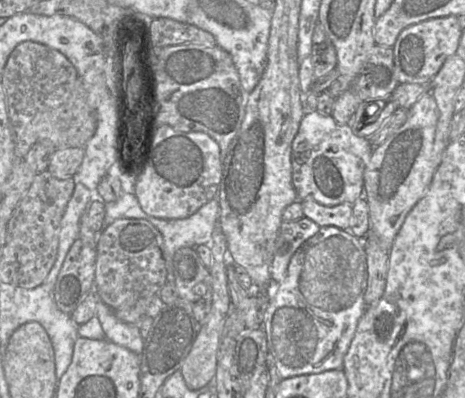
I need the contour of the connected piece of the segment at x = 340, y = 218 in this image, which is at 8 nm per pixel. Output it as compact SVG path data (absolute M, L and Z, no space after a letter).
M301 200L301 204L304 216L320 227L334 226L342 230L349 230L352 204L325 206L313 200Z

